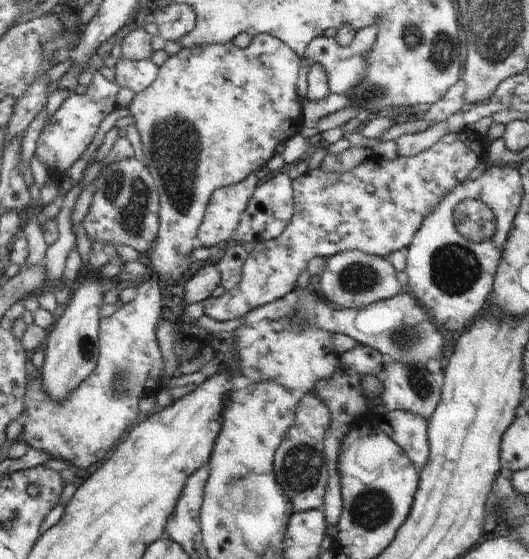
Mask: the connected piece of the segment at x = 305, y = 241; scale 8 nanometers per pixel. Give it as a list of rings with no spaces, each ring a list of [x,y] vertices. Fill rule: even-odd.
[[[466,129],[448,133],[446,139],[437,141],[433,147],[413,157],[398,156],[393,160],[383,160],[379,154],[375,154],[347,173],[327,173],[319,167],[300,174],[292,183],[295,211],[283,233],[275,239],[255,244],[242,267],[239,285],[218,298],[211,296],[204,299],[201,302],[204,314],[215,321],[229,321],[244,317],[257,307],[285,297],[296,289],[299,275],[316,257],[328,258],[341,251],[355,250],[386,258],[391,252],[408,249],[417,229],[421,227],[425,217],[429,217],[429,213],[439,205],[441,197],[451,193],[455,185],[469,177],[477,164],[486,160],[488,146],[481,134]]]

